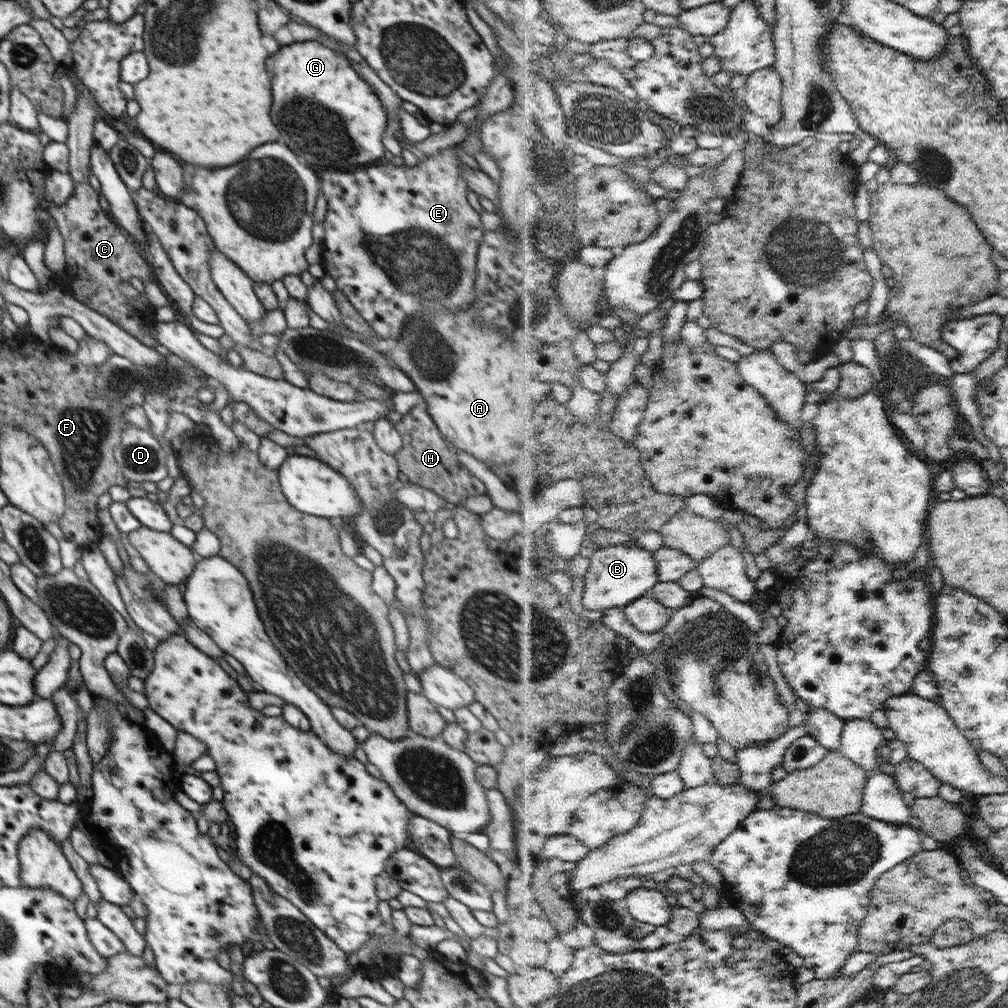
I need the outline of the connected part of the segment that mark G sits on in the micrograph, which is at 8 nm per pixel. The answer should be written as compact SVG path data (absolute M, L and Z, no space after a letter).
M316 39L283 46L266 62L274 94L272 122L280 126L280 140L294 154L324 168L348 168L382 158L387 113L371 84L352 70L349 59Z

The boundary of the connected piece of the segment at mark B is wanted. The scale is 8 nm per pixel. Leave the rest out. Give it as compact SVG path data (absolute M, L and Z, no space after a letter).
M619 544L600 548L591 558L590 572L585 576L583 603L593 611L626 608L639 598L651 594L659 584L661 578L658 564L654 549L640 544Z

